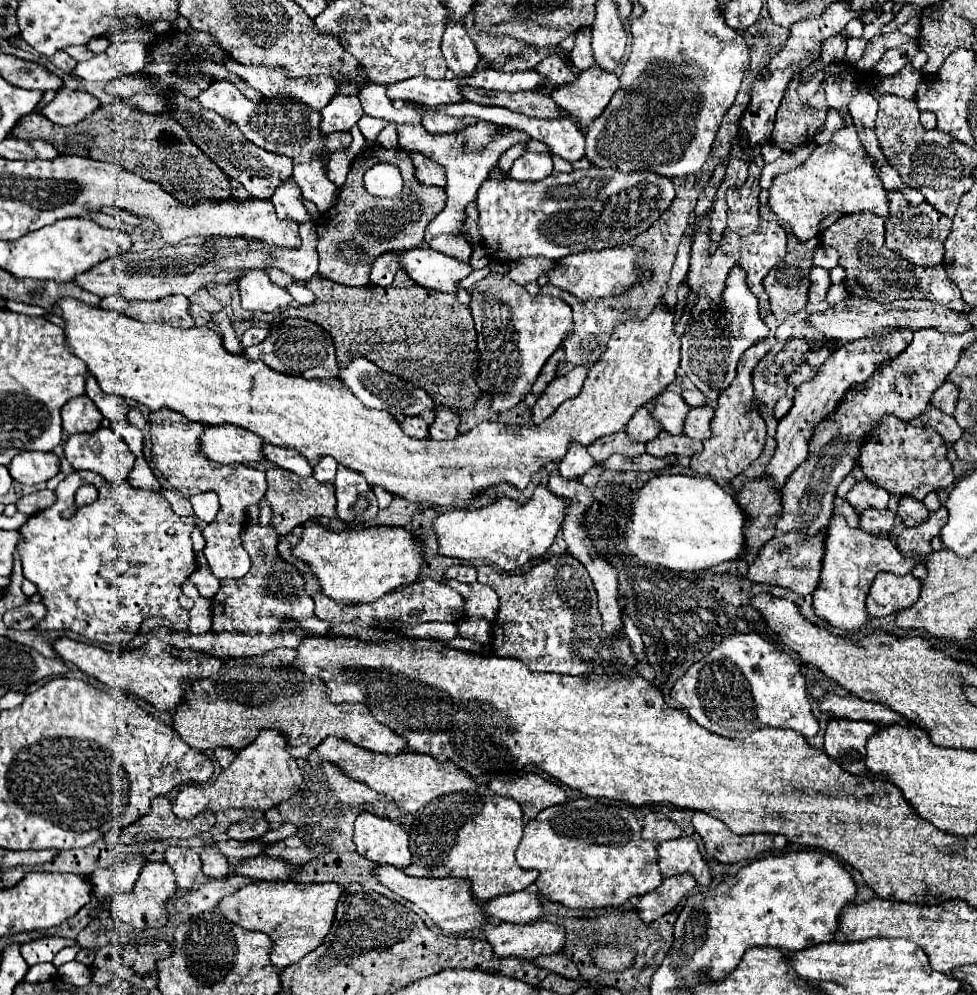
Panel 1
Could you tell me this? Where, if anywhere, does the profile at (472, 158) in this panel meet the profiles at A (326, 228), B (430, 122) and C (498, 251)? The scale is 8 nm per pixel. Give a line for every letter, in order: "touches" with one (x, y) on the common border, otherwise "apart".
A: touches (435, 215)
B: touches (441, 132)
C: touches (479, 188)

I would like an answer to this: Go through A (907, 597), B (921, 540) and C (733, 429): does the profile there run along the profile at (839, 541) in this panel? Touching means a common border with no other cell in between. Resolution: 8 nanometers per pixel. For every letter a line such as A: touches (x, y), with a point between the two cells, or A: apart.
A: touches (871, 584)
B: touches (906, 557)
C: apart

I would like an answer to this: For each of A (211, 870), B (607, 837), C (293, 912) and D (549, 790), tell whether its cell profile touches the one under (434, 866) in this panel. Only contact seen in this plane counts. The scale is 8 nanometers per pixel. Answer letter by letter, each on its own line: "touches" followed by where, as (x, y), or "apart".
A: apart
B: touches (517, 860)
C: apart
D: touches (513, 799)

